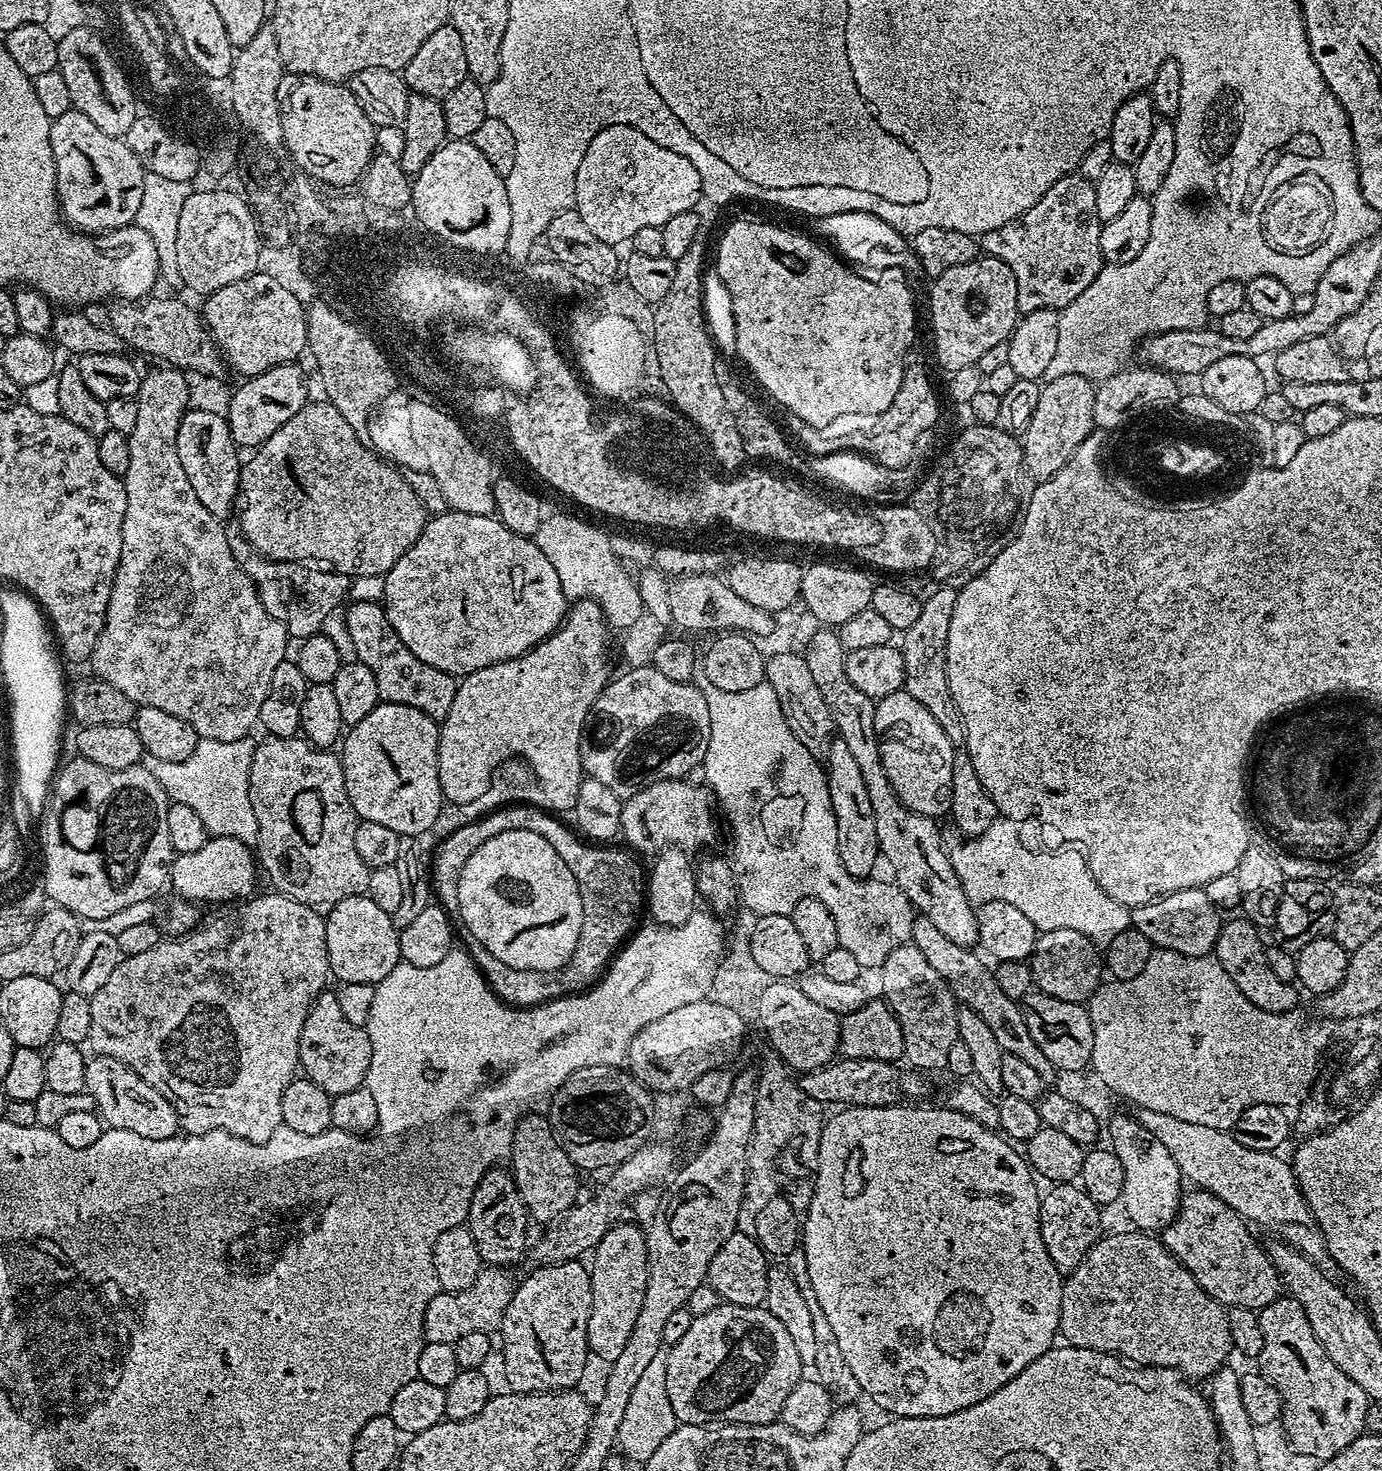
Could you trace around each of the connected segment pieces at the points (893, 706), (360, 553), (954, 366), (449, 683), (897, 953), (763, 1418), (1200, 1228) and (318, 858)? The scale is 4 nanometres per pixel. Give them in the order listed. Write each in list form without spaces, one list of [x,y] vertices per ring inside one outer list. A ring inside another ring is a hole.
[[[906,691],[886,694],[881,700],[875,701],[875,705],[872,729],[885,741],[888,739],[892,743],[881,743],[880,757],[886,778],[895,788],[896,796],[909,812],[919,812],[933,818],[945,815],[952,801],[950,774],[956,757],[950,738],[946,738],[942,726],[934,722],[930,710],[926,710],[918,698],[910,698]]]
[[[331,402],[323,403],[305,404],[271,439],[276,447],[272,462],[277,469],[283,470],[291,464],[308,464],[304,484],[288,494],[289,500],[304,504],[304,508],[300,508],[300,516],[288,516],[288,524],[276,524],[276,528],[248,528],[248,539],[271,560],[319,562],[329,569],[343,572],[349,578],[383,577],[396,565],[398,558],[402,558],[402,554],[418,542],[426,523],[426,511],[418,495],[406,484],[401,469],[377,455]]]
[[[984,254],[974,262],[966,262],[966,266],[954,266],[954,270],[946,270],[946,274],[935,277],[931,284],[932,297],[928,300],[928,308],[932,311],[932,340],[936,343],[936,356],[946,373],[953,374],[979,365],[979,360],[987,352],[994,351],[1000,343],[1001,347],[1011,337],[1020,312],[1018,286],[1014,274],[1010,274],[1010,266],[997,256]]]
[[[360,600],[357,604],[350,604],[347,605],[348,613],[344,616],[344,624],[348,627],[348,640],[356,651],[355,659],[367,666],[370,674],[374,674],[381,701],[385,704],[410,706],[426,714],[431,720],[444,721],[454,702],[458,687],[457,677],[438,670],[415,656],[402,642],[402,638],[398,638],[387,612],[384,611],[383,603]]]
[[[904,942],[889,951],[886,962],[878,969],[882,999],[892,1009],[896,1020],[900,1023],[904,1039],[903,1059],[909,1060],[913,1069],[929,1074],[935,1068],[946,1069],[946,1053],[950,1051],[956,1040],[959,1040],[958,1001],[946,986],[942,974],[926,962],[922,950],[918,950],[910,942]]]
[[[721,1303],[719,1308],[712,1308],[710,1314],[699,1314],[693,1319],[690,1330],[682,1334],[682,1342],[671,1345],[666,1359],[666,1394],[670,1398],[670,1406],[674,1410],[677,1421],[680,1424],[703,1424],[705,1426],[719,1426],[721,1424],[771,1424],[779,1417],[782,1406],[786,1402],[790,1390],[802,1379],[802,1365],[798,1358],[798,1350],[794,1350],[794,1342],[790,1342],[790,1334],[782,1327],[782,1322],[778,1318],[771,1316],[767,1308],[761,1306],[747,1308],[744,1305],[734,1305]]]
[[[1192,1190],[1180,1202],[1180,1211],[1177,1212],[1172,1223],[1163,1229],[1164,1245],[1180,1260],[1190,1274],[1194,1274],[1196,1281],[1211,1294],[1215,1300],[1225,1306],[1251,1308],[1259,1310],[1274,1302],[1281,1295],[1282,1285],[1280,1275],[1274,1270],[1267,1251],[1256,1242],[1248,1230],[1249,1225],[1243,1216],[1238,1215],[1226,1202],[1222,1202],[1213,1194],[1203,1190]]]
[[[268,738],[265,741],[265,744],[255,745],[252,765],[248,767],[248,793],[256,819],[254,852],[258,864],[264,867],[279,895],[289,896],[294,902],[302,902],[302,906],[327,914],[338,902],[363,896],[368,890],[370,870],[366,862],[358,858],[358,850],[354,850],[358,817],[346,794],[344,765],[335,751],[321,750],[303,738]]]

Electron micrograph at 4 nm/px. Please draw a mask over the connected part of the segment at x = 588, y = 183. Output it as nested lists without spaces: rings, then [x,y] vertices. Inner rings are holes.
[[[619,124],[606,126],[598,134],[594,134],[594,142],[586,146],[586,154],[582,154],[582,166],[578,166],[578,178],[574,182],[576,202],[574,210],[586,222],[586,227],[602,242],[613,246],[631,241],[639,229],[646,226],[660,228],[677,214],[693,211],[695,203],[702,195],[698,170],[682,154],[674,154],[674,150],[666,150],[666,146],[658,146],[658,142],[646,138],[642,130],[634,130],[634,126]]]

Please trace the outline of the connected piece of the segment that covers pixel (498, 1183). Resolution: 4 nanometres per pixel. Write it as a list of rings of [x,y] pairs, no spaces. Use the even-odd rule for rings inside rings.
[[[493,1166],[485,1171],[471,1196],[466,1221],[466,1227],[475,1238],[480,1259],[485,1265],[509,1267],[519,1258],[526,1246],[526,1214],[528,1212],[517,1190],[515,1177],[502,1166]]]

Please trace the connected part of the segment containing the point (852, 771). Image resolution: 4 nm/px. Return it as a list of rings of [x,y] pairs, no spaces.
[[[833,739],[827,745],[828,764],[826,763],[826,779],[828,793],[834,810],[834,822],[838,830],[838,858],[842,866],[851,876],[868,878],[873,875],[872,867],[880,856],[878,834],[874,826],[874,806],[870,806],[870,794],[866,790],[866,782],[862,778],[862,770],[850,754],[850,746],[842,739]]]

